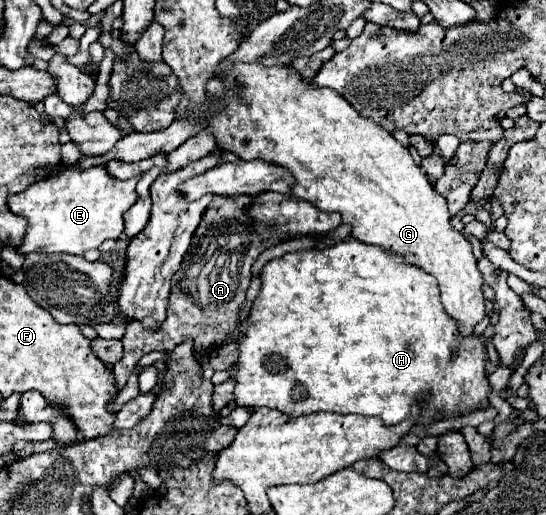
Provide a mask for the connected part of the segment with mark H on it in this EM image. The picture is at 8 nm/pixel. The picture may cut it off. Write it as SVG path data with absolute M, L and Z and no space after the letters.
M345 240L335 246L323 248L323 250L303 250L303 252L291 252L281 258L269 260L261 270L261 292L253 300L251 314L247 318L247 328L243 332L243 338L239 342L239 356L235 362L235 372L231 378L237 382L233 390L233 398L237 406L243 408L273 408L279 412L285 412L287 416L305 416L313 412L337 412L337 414L363 414L363 416L379 416L385 424L393 426L399 424L409 416L411 402L423 394L423 390L431 390L431 396L427 400L427 410L421 418L421 426L433 424L433 418L437 412L445 412L443 416L457 416L477 410L479 402L487 400L489 394L489 380L485 378L485 346L481 336L469 336L461 340L461 352L457 356L451 356L451 344L453 338L459 336L457 322L443 310L443 304L439 300L439 288L413 288L413 282L409 282L409 264L405 264L397 256L389 256L377 246L367 246L359 240Z

